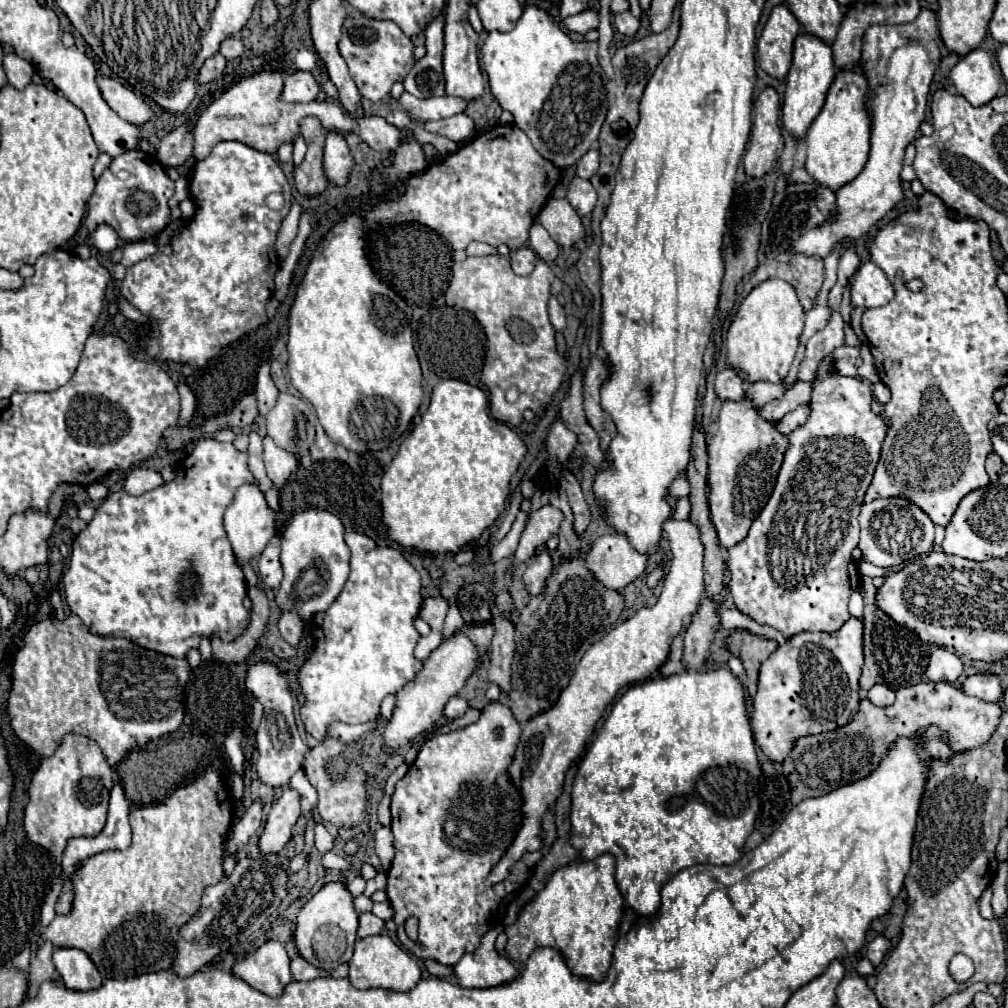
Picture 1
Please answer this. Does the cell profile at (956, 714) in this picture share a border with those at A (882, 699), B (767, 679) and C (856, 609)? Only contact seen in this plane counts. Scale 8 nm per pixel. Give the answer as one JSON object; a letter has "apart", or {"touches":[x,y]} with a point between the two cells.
{"A":{"touches":[880,705]},"B":{"touches":[822,732]},"C":"apart"}

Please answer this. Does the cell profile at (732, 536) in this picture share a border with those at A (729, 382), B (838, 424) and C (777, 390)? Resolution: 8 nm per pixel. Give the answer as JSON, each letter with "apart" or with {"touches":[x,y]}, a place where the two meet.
{"A":{"touches":[733,399]},"B":{"touches":[769,497]},"C":{"touches":[753,401]}}

